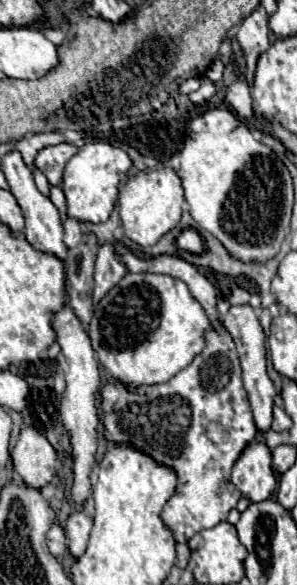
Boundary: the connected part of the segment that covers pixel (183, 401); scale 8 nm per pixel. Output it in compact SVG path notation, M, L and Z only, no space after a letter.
M218 322L218 326L206 330L204 338L204 350L168 382L136 390L108 382L100 390L106 438L134 444L160 464L170 464L176 470L176 492L162 510L176 542L188 542L196 532L228 518L228 512L240 500L240 492L228 482L232 466L258 436L230 334Z

